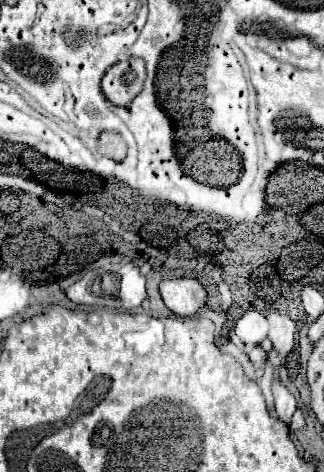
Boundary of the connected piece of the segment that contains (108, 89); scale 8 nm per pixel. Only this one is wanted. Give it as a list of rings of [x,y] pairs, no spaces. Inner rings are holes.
[[[133,57],[129,61],[121,61],[109,67],[101,81],[101,87],[105,97],[113,105],[127,105],[143,89],[145,77],[147,77],[145,61],[139,57]]]

